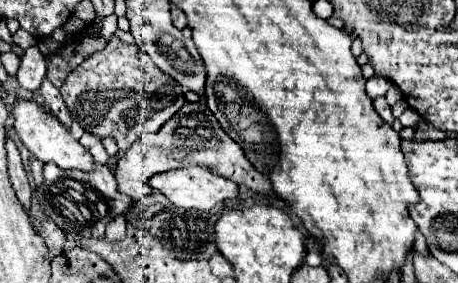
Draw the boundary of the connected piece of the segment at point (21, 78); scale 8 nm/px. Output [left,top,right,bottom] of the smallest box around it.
[17,45,47,91]

